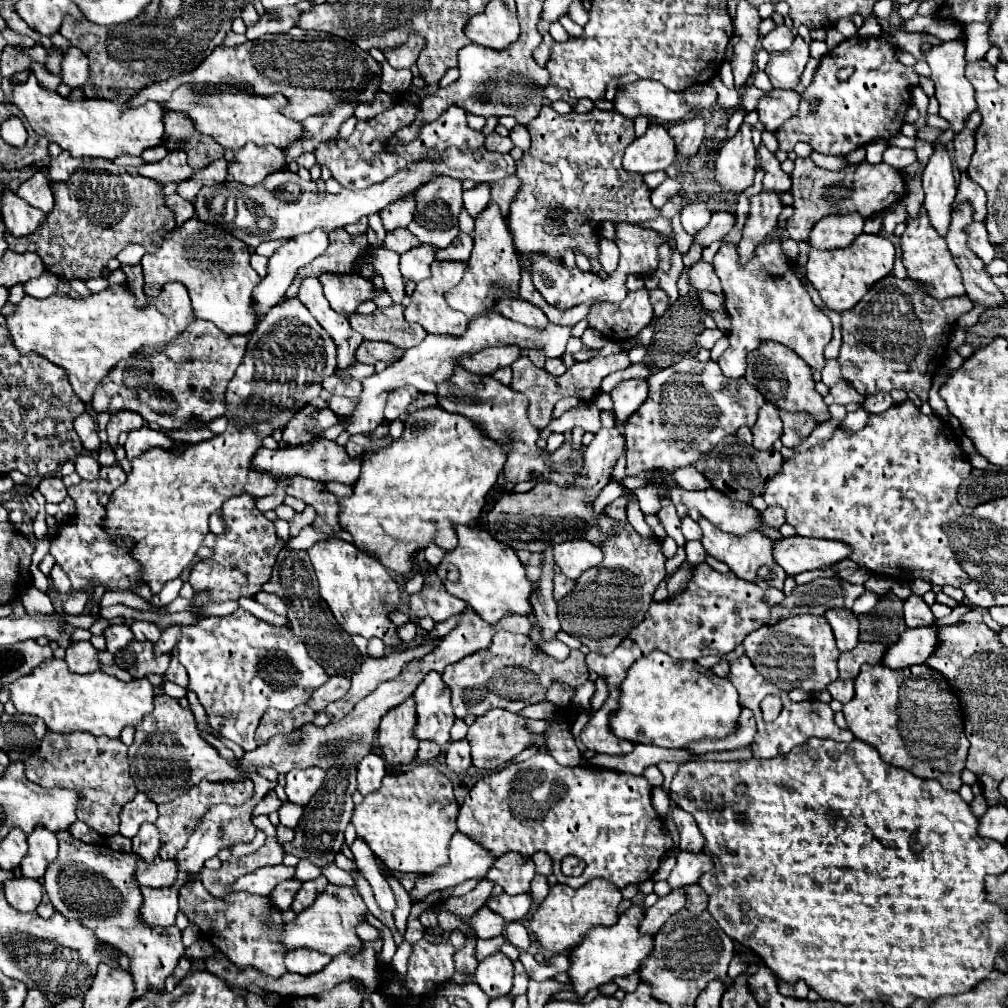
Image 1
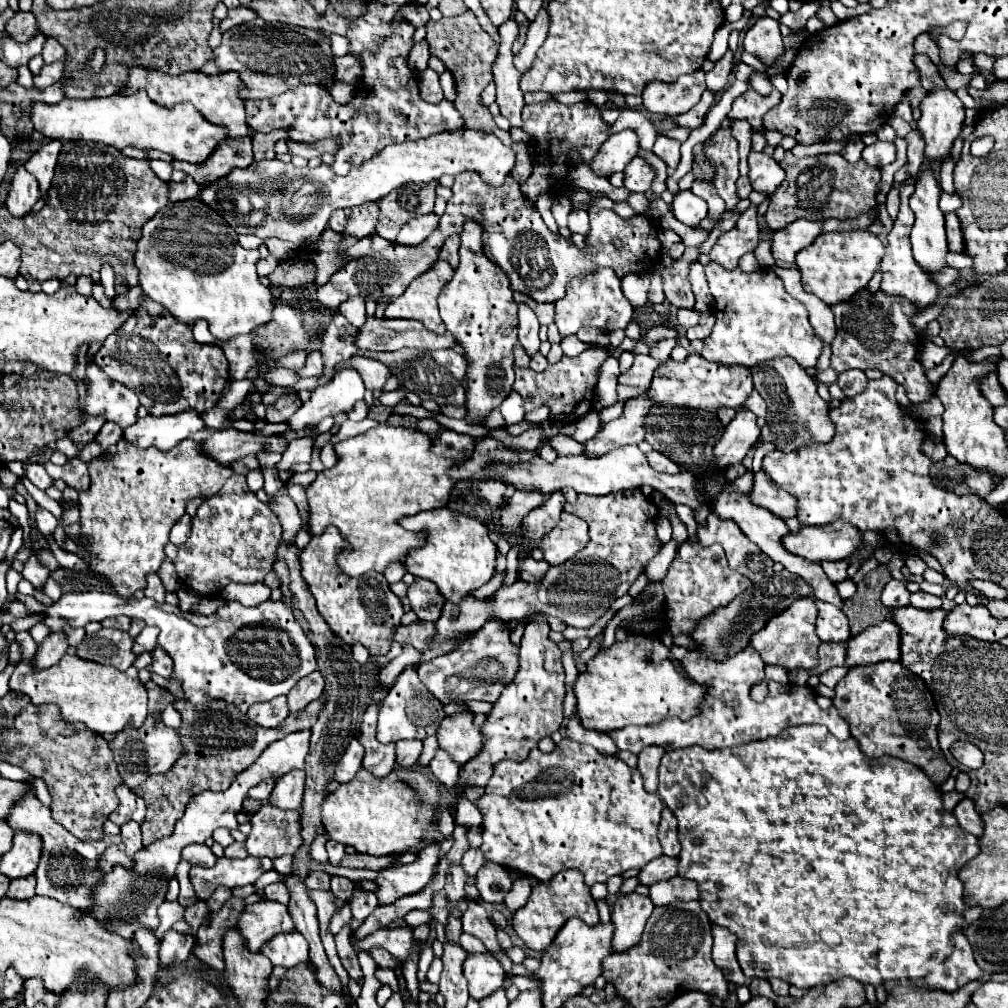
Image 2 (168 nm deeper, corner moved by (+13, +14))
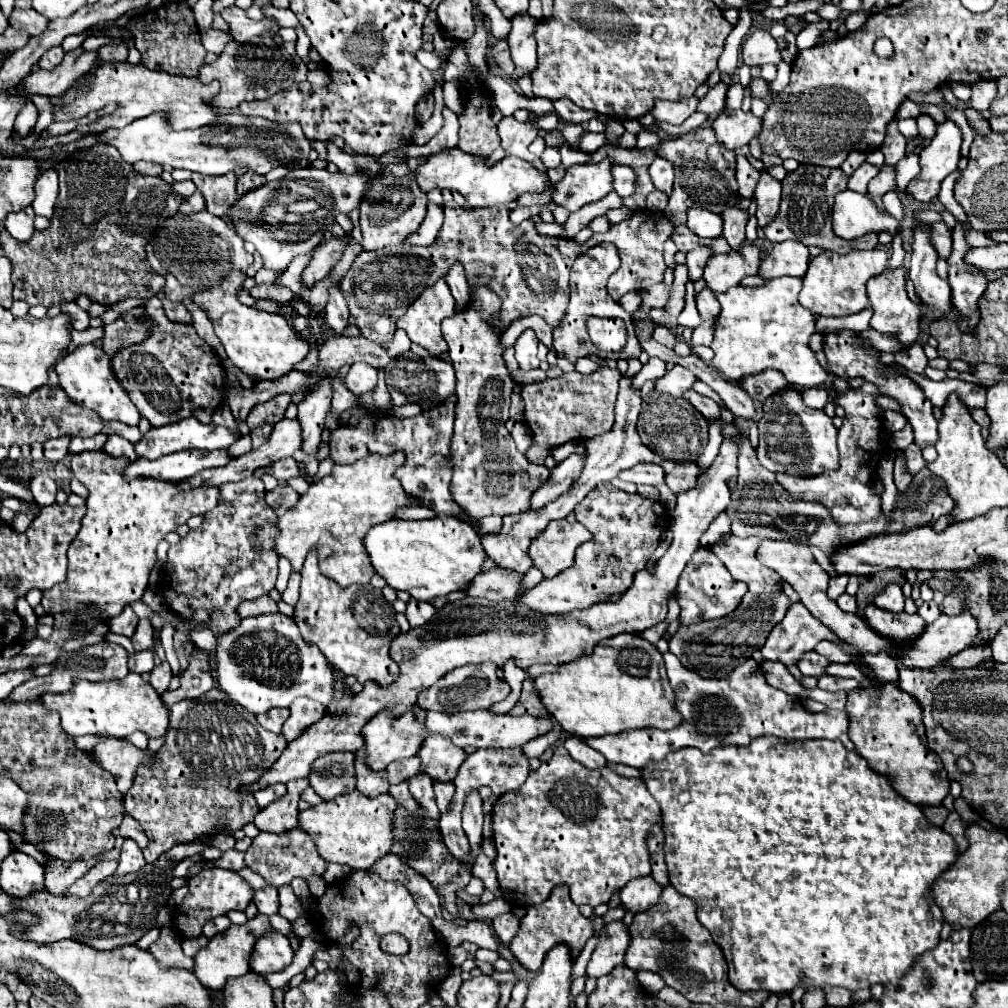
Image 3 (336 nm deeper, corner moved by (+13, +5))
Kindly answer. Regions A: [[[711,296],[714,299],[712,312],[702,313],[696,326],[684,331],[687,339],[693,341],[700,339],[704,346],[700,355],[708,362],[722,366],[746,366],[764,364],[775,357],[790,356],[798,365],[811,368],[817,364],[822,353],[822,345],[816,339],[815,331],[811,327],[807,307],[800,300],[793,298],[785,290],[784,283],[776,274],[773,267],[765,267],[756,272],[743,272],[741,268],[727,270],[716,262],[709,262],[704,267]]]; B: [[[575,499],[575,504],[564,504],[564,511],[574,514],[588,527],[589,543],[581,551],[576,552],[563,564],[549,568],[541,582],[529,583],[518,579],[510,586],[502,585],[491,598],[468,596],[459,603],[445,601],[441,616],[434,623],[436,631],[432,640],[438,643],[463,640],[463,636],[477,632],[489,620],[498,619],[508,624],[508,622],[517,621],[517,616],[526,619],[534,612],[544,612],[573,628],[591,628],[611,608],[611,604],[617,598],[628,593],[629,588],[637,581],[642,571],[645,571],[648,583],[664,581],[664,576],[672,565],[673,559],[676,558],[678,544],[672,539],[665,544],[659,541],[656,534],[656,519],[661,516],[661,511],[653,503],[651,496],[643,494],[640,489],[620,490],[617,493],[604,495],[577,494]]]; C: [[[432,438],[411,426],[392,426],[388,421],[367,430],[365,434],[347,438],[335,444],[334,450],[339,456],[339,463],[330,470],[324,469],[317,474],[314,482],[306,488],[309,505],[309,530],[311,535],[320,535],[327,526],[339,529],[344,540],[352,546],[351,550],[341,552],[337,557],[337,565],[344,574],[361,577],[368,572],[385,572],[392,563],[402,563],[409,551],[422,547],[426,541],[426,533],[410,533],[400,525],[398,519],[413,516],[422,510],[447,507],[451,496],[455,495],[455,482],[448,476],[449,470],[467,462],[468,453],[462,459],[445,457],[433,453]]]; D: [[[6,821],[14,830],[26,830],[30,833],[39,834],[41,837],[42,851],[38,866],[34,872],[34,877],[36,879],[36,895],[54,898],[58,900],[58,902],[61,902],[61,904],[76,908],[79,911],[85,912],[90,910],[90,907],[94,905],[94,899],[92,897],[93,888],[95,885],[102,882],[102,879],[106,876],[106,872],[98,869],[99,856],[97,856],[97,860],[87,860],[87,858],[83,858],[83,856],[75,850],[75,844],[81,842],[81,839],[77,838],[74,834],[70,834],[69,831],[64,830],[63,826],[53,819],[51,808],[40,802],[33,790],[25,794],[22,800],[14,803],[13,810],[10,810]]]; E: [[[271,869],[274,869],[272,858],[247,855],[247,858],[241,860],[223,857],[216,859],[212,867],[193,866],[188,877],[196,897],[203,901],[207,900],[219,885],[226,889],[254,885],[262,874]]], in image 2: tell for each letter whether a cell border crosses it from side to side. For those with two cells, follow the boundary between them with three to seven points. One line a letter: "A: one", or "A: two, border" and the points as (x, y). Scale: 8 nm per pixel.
A: two, border (712, 312), (711, 314), (715, 319), (714, 323), (710, 333), (704, 340)
B: two, border (662, 544), (644, 565), (644, 570)
C: one
D: one
E: one

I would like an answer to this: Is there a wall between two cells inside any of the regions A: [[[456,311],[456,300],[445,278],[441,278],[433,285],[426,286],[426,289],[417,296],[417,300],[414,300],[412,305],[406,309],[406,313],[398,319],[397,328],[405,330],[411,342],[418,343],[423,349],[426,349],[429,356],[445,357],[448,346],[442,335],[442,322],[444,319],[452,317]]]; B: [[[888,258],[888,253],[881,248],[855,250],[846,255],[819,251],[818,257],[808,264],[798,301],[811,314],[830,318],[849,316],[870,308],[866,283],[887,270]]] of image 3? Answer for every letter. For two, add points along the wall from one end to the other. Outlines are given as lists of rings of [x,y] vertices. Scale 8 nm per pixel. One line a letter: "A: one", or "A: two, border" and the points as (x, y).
A: one
B: one

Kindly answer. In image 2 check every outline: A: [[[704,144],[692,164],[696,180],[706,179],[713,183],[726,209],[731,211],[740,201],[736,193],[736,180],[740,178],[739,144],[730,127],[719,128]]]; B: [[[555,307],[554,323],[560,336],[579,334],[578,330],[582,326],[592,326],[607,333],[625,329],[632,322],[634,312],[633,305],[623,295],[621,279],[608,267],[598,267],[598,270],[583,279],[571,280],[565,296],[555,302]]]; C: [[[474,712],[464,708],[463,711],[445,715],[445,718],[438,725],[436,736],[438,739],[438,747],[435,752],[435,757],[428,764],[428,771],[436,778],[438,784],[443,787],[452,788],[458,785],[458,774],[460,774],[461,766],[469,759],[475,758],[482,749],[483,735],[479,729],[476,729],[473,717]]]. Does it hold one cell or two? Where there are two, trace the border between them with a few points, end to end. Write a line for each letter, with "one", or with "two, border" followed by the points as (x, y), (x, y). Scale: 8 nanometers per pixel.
A: two, border (703, 150), (706, 160), (713, 170), (712, 182)
B: one
C: two, border (438, 747), (444, 749), (460, 766)

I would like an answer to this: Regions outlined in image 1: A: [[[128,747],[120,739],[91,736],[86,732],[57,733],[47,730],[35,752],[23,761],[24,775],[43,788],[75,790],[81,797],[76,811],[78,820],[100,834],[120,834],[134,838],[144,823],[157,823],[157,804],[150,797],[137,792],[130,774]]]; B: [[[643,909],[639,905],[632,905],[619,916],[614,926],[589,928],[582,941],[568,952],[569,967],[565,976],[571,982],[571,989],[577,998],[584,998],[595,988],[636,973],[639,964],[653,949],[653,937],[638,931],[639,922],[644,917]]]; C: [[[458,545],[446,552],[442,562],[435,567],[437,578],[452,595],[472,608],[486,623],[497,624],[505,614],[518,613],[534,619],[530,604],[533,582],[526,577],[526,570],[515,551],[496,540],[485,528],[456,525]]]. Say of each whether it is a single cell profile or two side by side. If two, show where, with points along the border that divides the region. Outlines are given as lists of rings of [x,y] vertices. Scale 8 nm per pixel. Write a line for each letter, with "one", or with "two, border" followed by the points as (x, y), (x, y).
A: two, border (137, 792), (119, 812), (119, 831)
B: one
C: one

